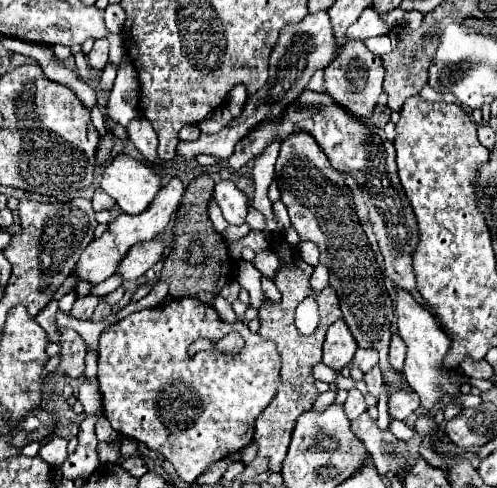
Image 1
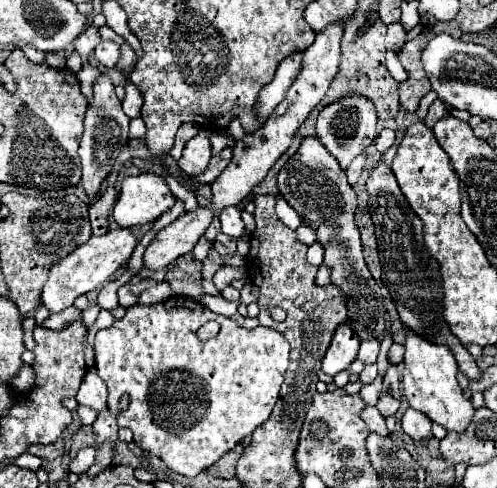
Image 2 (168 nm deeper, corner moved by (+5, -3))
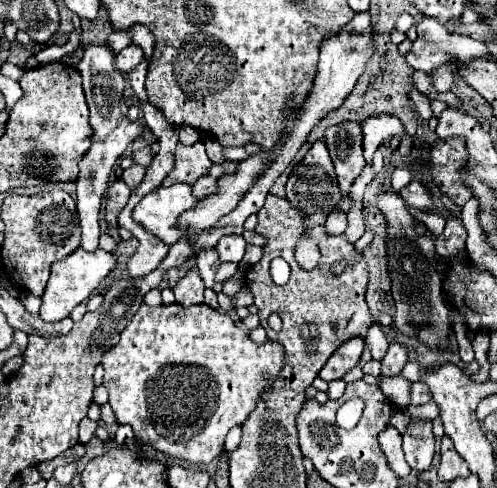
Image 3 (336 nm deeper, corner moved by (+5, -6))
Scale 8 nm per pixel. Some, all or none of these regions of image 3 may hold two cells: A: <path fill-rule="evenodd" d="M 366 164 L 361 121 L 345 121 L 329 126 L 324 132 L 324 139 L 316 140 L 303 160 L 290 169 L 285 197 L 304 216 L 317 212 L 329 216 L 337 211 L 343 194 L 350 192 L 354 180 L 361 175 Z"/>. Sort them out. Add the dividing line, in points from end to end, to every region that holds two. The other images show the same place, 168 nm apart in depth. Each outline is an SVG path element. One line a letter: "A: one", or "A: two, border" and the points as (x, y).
A: two, border (324, 139), (324, 144), (334, 167), (338, 187), (343, 193)

